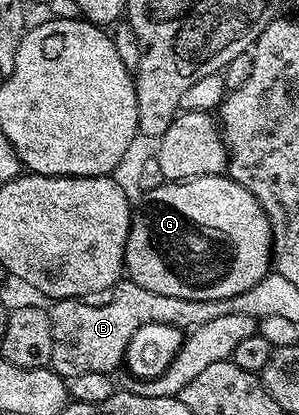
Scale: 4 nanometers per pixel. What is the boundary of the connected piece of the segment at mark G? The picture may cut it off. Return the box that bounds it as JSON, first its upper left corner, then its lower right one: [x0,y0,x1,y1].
[125,175,273,300]

